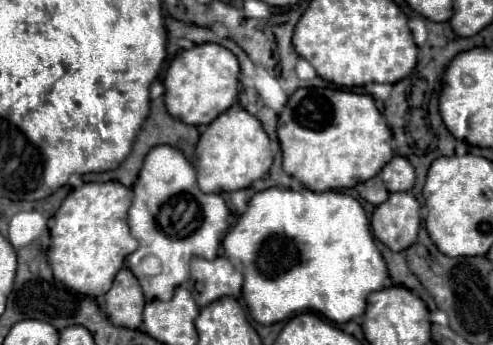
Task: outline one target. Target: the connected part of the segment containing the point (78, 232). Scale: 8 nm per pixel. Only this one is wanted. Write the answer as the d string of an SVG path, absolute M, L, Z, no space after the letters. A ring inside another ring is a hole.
M117 181L87 182L65 197L59 211L49 221L51 245L47 253L53 275L61 283L89 297L105 295L111 289L125 257L137 249L137 239L131 237L127 225L131 201L131 189Z

